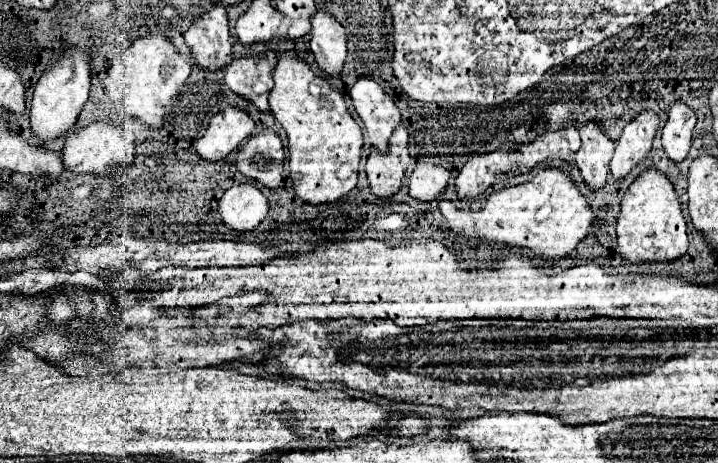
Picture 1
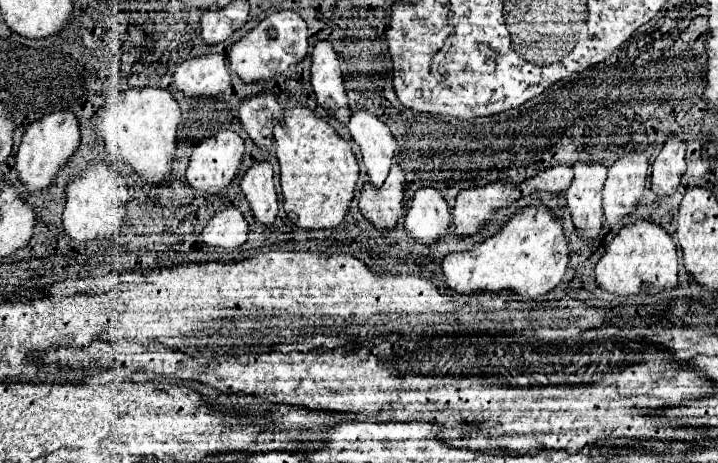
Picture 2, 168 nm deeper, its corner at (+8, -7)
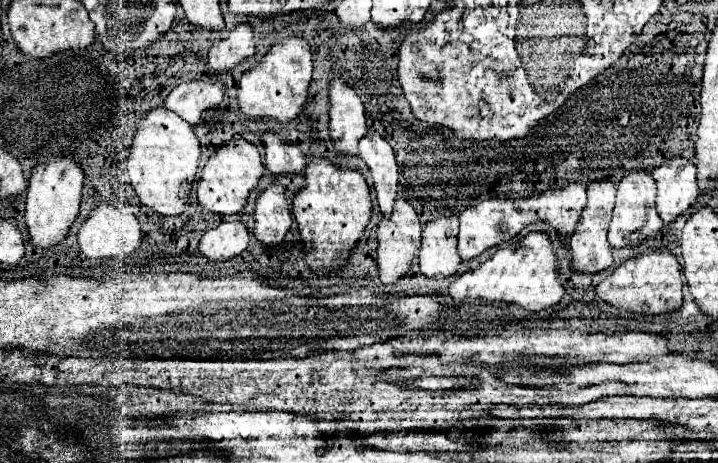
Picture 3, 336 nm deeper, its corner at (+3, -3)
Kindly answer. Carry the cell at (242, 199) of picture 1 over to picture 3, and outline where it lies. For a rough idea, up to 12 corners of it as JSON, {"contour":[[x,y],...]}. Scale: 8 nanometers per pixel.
{"contour":[[222,222],[208,230],[198,254],[220,262],[248,246],[242,222]]}

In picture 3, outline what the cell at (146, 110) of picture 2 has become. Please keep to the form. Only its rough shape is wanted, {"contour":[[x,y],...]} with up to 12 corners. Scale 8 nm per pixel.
{"contour":[[150,110],[126,166],[140,204],[180,216],[200,160],[198,138]]}

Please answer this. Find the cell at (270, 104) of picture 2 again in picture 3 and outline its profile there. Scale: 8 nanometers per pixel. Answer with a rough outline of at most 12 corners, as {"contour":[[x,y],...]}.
{"contour":[[262,134],[264,166],[272,176],[302,174],[298,144]]}

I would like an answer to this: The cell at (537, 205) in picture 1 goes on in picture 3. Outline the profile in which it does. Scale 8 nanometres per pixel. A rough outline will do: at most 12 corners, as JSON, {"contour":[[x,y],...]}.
{"contour":[[548,234],[500,248],[450,284],[458,304],[558,304]]}

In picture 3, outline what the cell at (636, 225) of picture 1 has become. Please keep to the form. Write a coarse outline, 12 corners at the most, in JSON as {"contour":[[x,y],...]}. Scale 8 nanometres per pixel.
{"contour":[[668,250],[618,266],[596,294],[640,316],[682,306],[682,270]]}

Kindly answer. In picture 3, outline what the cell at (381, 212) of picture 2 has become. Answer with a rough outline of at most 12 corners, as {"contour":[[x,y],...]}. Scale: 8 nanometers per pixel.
{"contour":[[398,198],[378,226],[378,272],[396,284],[412,268],[422,222]]}

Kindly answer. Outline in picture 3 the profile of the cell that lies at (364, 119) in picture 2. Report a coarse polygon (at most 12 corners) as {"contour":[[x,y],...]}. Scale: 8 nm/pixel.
{"contour":[[380,134],[364,136],[380,212],[390,216],[400,180],[394,150]]}

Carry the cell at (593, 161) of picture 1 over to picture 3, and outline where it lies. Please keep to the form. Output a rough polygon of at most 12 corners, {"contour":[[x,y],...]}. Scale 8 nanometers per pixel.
{"contour":[[588,184],[588,204],[570,238],[570,268],[612,268],[606,240],[616,186]]}

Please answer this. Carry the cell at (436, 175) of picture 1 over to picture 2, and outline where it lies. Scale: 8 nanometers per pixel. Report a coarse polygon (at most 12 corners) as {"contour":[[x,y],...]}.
{"contour":[[435,186],[415,190],[405,214],[409,236],[435,244],[451,224]]}

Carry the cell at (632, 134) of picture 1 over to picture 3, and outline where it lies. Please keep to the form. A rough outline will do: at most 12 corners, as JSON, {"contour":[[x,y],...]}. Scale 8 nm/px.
{"contour":[[636,170],[618,182],[608,242],[638,246],[664,224],[656,182]]}

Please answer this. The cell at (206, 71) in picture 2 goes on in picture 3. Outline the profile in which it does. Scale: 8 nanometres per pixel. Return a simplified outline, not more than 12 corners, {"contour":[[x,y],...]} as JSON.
{"contour":[[218,78],[174,88],[164,106],[190,126],[224,98]]}

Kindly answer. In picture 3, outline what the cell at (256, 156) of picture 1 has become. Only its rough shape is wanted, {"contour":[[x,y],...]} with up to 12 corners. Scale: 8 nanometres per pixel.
{"contour":[[284,186],[256,198],[254,238],[276,250],[292,224]]}

